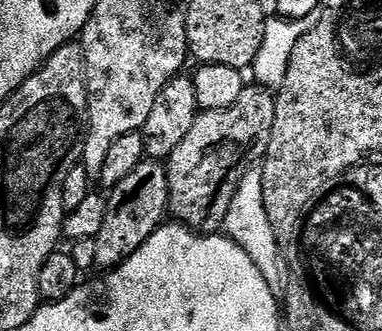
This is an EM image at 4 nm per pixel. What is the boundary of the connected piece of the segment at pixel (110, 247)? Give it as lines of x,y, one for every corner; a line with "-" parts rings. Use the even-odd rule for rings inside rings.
160,160
140,162
138,168
134,168
134,172
130,172
130,176
126,176
126,180
119,182
111,191
106,220
94,239
97,264
103,268
119,266
135,250
142,248
146,240
150,240
168,213
168,171
165,163

